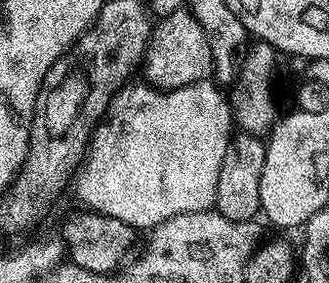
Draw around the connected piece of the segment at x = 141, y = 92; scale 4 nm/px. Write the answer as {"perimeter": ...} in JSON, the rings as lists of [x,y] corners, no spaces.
{"perimeter":[[[126,84],[114,93],[114,98],[110,102],[110,109],[106,111],[104,120],[99,121],[94,127],[85,158],[82,165],[78,167],[72,179],[72,191],[83,202],[87,211],[112,216],[116,220],[124,220],[128,225],[137,228],[139,231],[146,232],[151,228],[167,222],[172,216],[177,214],[187,214],[188,212],[200,212],[201,210],[211,209],[218,201],[218,174],[224,169],[226,159],[232,150],[232,133],[230,129],[235,129],[236,114],[232,109],[232,102],[225,98],[214,84],[195,84],[193,86],[181,86],[175,90],[159,90],[149,84],[134,86]]]}

